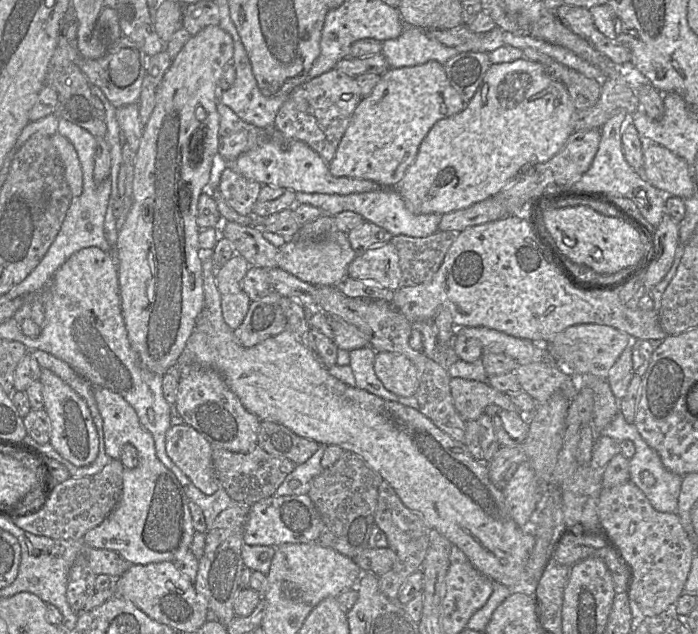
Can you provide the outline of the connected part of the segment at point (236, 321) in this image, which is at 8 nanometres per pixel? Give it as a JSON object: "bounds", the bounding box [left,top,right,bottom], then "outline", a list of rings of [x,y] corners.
{"bounds":[216,254,251,330],"outline":[[[239,254],[233,255],[221,267],[216,267],[216,286],[221,297],[222,315],[232,330],[242,323],[251,302],[241,288],[241,281],[249,267],[248,261]]]}

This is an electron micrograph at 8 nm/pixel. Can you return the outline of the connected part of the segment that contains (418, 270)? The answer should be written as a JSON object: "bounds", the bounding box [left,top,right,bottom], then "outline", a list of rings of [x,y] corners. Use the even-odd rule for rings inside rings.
{"bounds":[390,231,459,287],"outline":[[[437,231],[427,237],[411,237],[406,235],[393,235],[390,243],[394,245],[399,257],[401,269],[400,287],[418,285],[432,280],[441,266],[444,257],[457,238],[459,232]]]}

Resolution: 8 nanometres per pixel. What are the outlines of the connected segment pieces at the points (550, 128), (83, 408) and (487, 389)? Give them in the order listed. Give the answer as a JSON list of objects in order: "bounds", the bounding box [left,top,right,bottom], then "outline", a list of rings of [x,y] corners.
[{"bounds":[393,58,577,214],"outline":[[[521,58],[513,62],[491,64],[474,97],[467,103],[464,110],[456,115],[436,122],[431,128],[421,142],[415,160],[409,165],[403,178],[395,184],[393,188],[395,188],[404,199],[407,209],[414,214],[446,214],[467,208],[505,189],[518,178],[525,169],[545,163],[556,155],[564,146],[569,136],[574,132],[573,116],[576,111],[577,109],[573,104],[566,86],[561,81],[552,77],[539,62]]]},{"bounds":[39,369,99,466],"outline":[[[42,369],[39,381],[42,384],[44,410],[50,419],[50,444],[63,458],[75,466],[90,465],[99,453],[99,437],[86,402],[48,369]]]},{"bounds":[450,378,520,421],"outline":[[[450,378],[450,390],[454,407],[464,421],[476,421],[490,404],[495,404],[502,410],[520,413],[505,393],[487,382]]]}]

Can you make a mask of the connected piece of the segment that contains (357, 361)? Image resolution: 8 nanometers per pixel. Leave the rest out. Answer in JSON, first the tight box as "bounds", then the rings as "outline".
{"bounds":[349,346,419,409],"outline":[[[367,346],[349,351],[350,367],[353,371],[356,386],[385,400],[398,402],[404,406],[419,409],[415,396],[402,397],[388,391],[378,379],[374,370],[376,352]]]}

